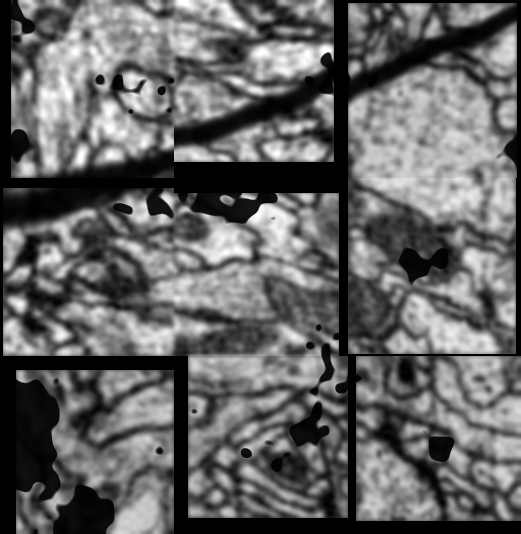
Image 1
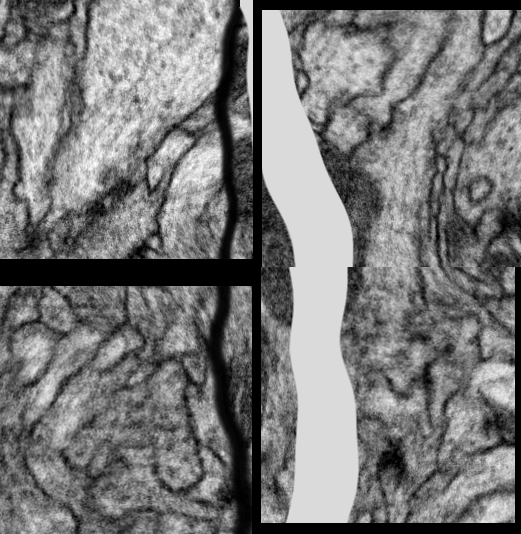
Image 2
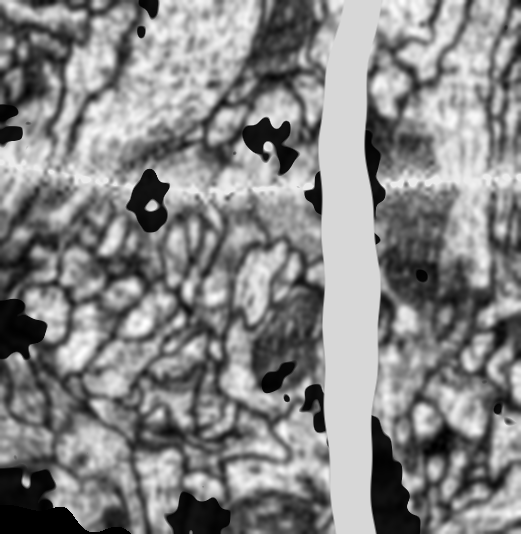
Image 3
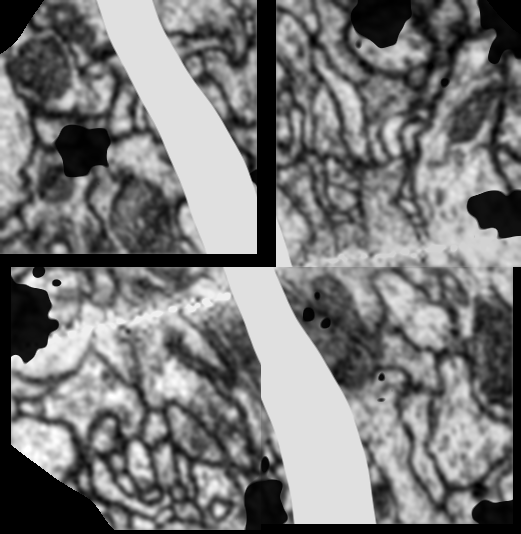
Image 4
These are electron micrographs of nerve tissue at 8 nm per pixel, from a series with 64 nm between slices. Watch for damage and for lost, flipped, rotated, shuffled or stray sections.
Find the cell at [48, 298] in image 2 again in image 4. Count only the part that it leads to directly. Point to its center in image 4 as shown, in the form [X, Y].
[387, 98]

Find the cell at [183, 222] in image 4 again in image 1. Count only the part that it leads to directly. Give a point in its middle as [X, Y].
[216, 238]

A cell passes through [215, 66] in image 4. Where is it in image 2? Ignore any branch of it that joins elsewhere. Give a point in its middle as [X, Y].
[135, 489]

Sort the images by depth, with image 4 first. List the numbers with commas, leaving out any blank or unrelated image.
4, 3, 2, 1

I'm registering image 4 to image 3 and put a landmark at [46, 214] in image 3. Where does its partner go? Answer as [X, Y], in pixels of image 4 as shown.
[470, 101]

